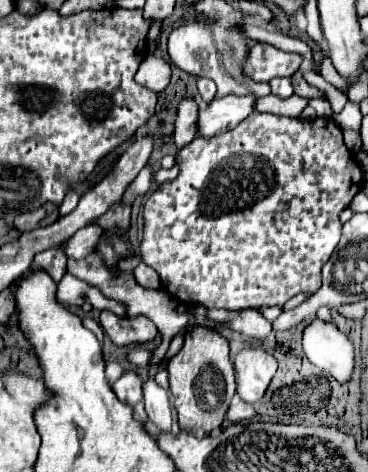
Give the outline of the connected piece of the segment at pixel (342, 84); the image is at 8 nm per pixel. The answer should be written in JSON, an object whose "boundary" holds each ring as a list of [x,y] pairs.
{"boundary":[[[322,50],[323,60],[321,63],[321,75],[332,85],[334,85],[339,90],[346,92],[347,83],[335,70],[331,59],[329,58],[328,52]]]}

